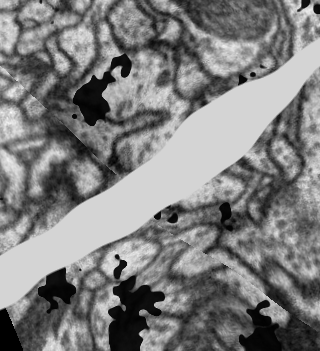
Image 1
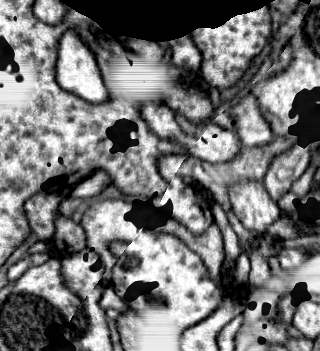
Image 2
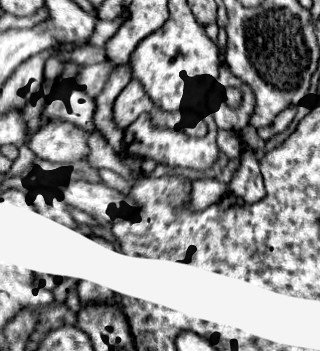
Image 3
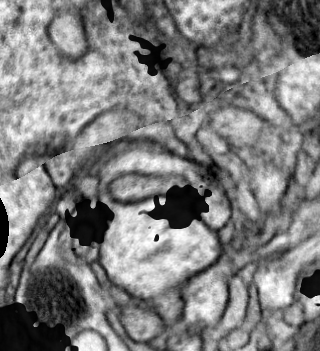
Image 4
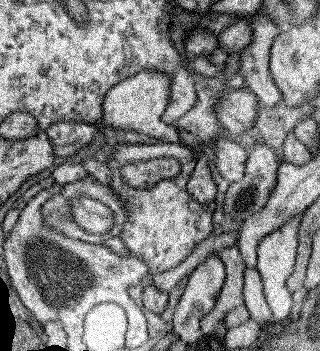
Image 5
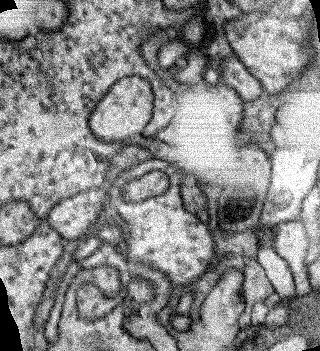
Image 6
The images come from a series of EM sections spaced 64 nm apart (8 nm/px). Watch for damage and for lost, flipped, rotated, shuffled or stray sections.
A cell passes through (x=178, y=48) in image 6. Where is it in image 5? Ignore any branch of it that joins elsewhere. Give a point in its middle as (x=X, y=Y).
(x=199, y=42)

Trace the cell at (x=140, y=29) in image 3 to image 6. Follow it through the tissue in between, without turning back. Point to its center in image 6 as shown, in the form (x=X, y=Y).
(x=224, y=304)

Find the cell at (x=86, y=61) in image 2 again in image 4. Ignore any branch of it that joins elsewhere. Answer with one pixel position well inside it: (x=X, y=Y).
(x=66, y=30)

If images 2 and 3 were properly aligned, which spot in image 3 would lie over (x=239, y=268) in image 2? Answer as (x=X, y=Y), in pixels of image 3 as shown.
(x=96, y=85)

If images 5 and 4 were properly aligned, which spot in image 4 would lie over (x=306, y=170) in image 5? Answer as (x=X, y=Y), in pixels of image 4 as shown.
(x=315, y=206)

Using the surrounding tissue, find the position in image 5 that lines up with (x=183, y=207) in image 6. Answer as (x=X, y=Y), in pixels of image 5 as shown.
(x=187, y=193)

